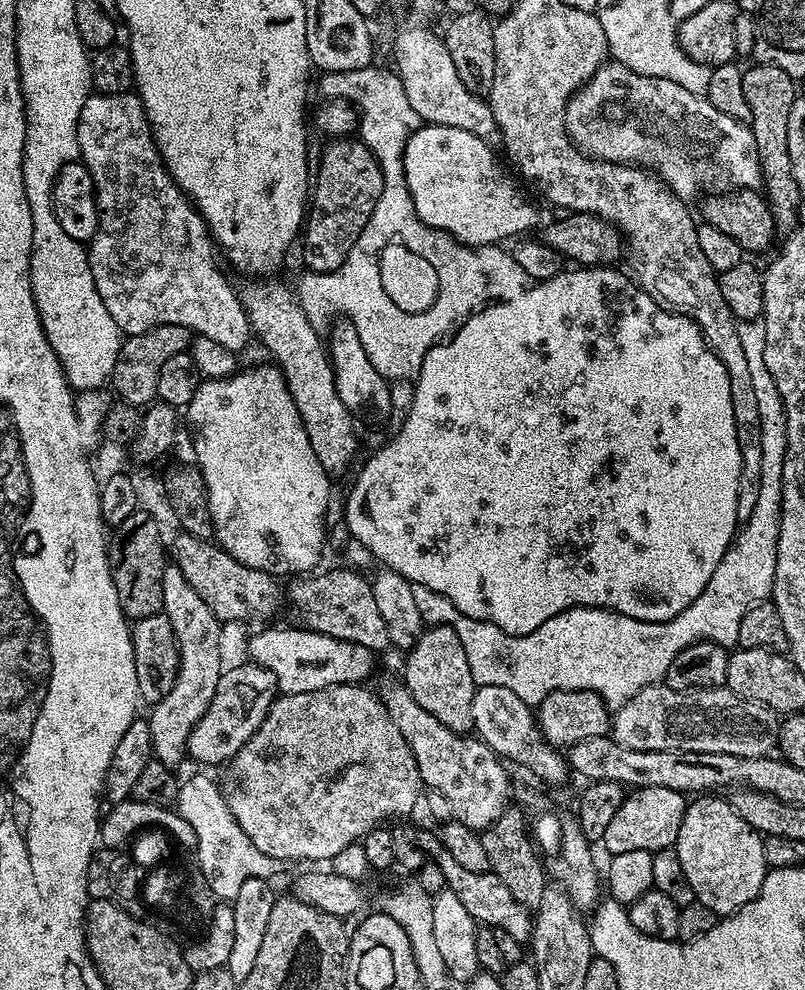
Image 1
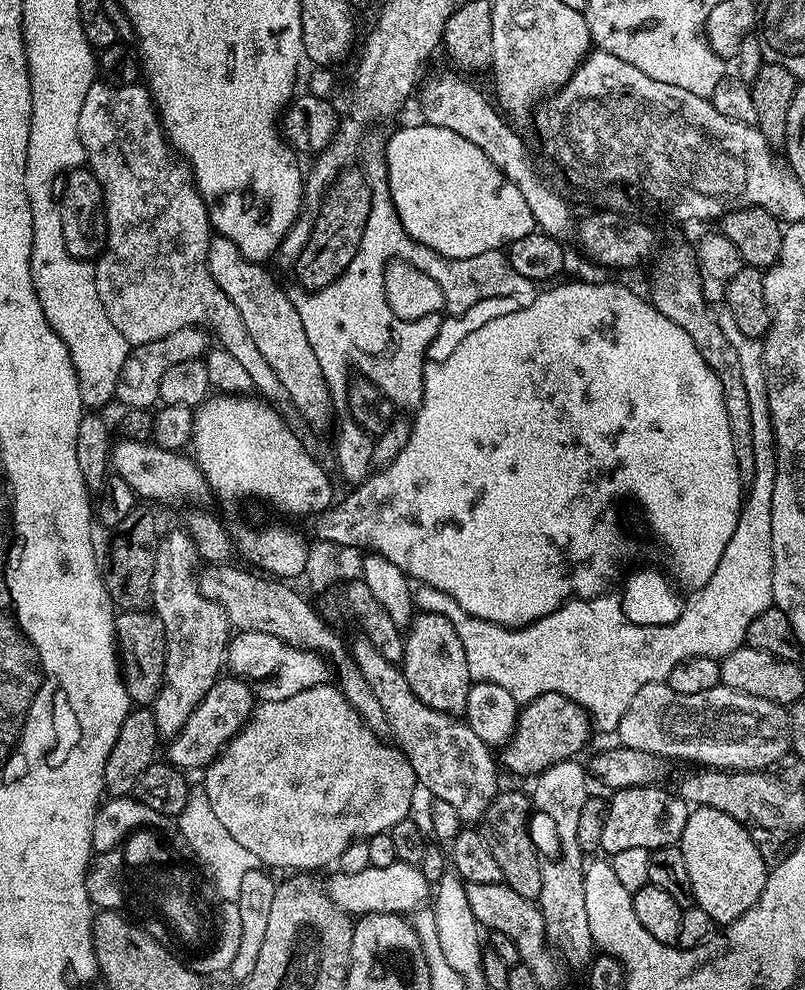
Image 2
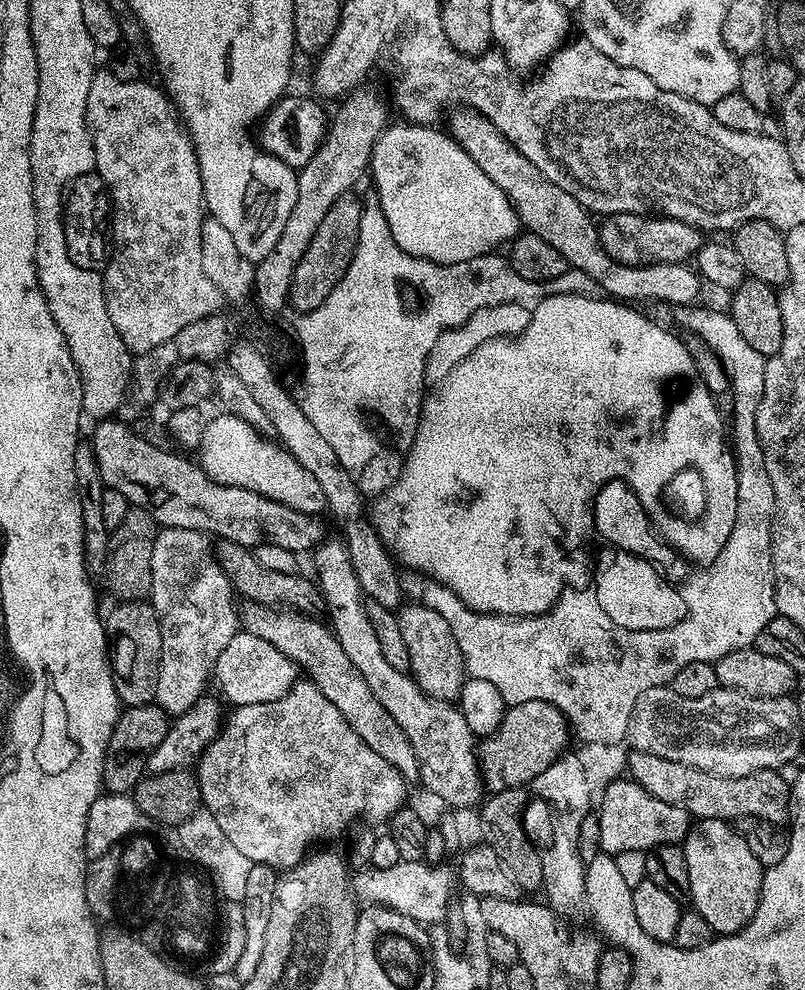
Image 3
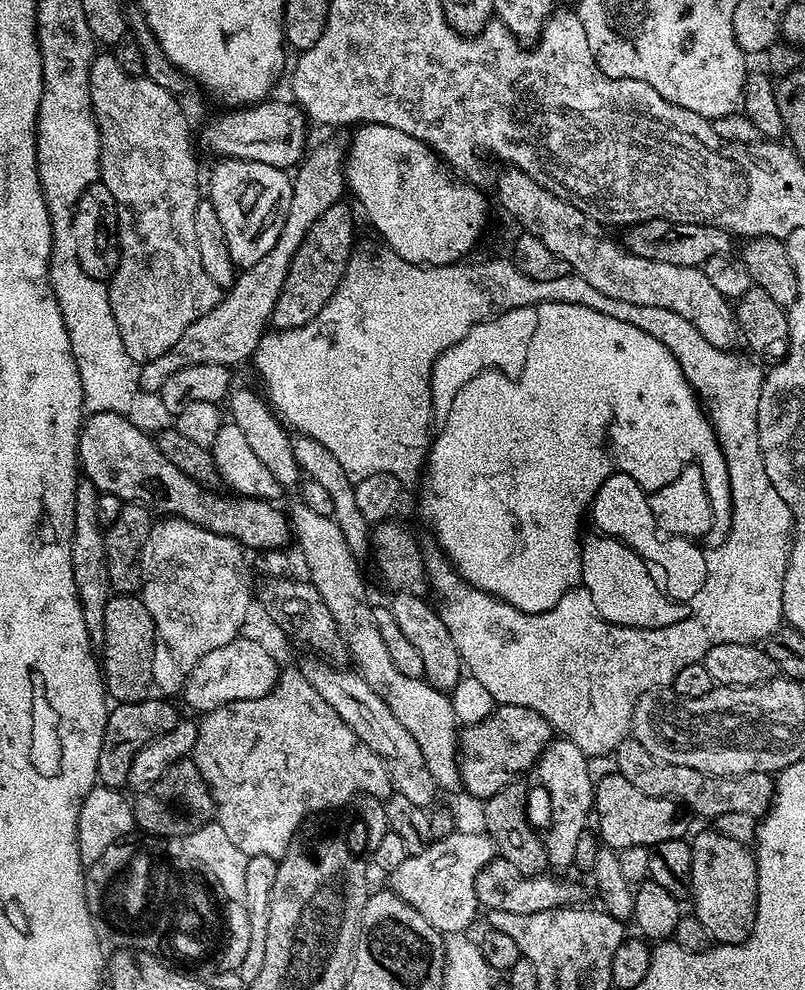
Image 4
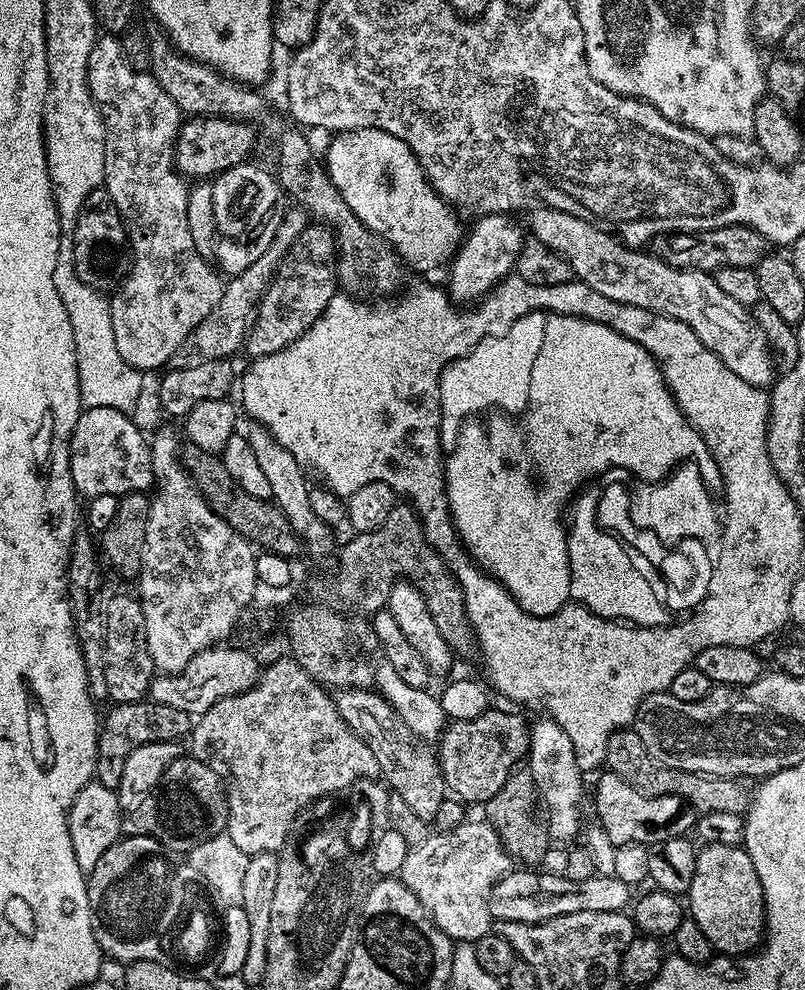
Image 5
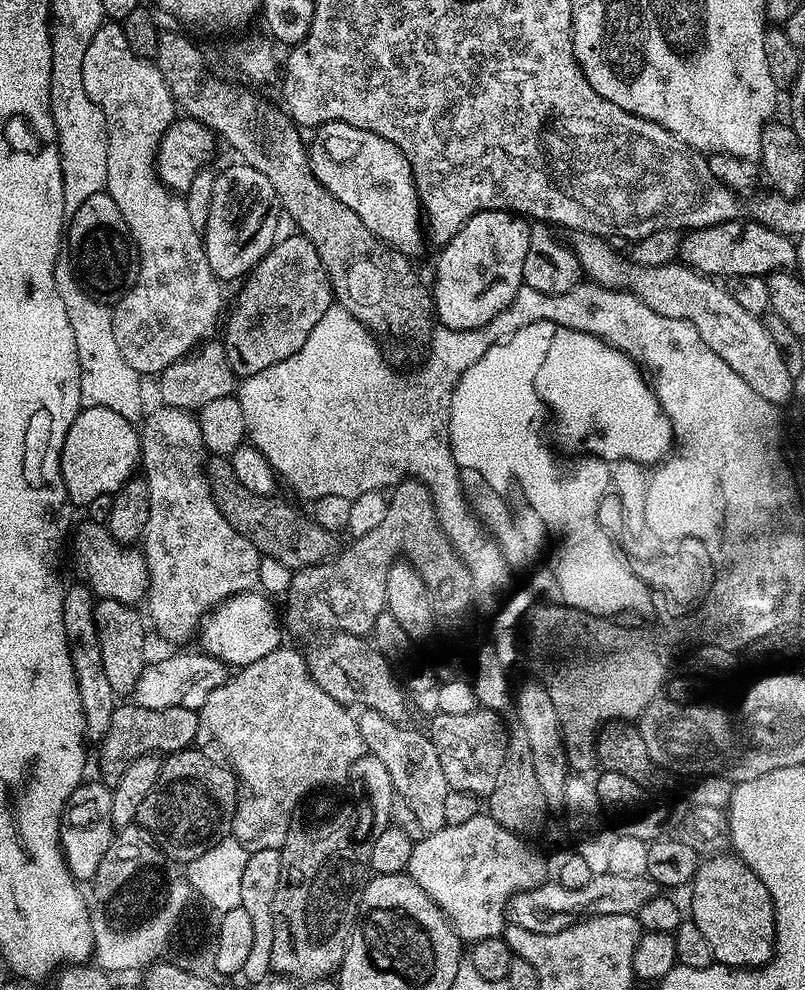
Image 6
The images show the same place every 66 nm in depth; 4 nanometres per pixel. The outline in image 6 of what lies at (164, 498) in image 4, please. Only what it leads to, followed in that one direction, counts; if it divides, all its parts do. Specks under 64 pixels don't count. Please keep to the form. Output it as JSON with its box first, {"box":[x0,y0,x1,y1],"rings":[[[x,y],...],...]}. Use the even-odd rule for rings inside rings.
{"box":[60,406,141,506],"rings":[[[106,406],[81,407],[80,413],[74,418],[66,434],[66,442],[62,442],[62,454],[60,455],[62,482],[66,486],[68,499],[73,505],[86,506],[94,501],[94,498],[115,494],[127,480],[137,475],[141,464],[140,434],[133,421],[122,418],[122,414],[114,410],[106,410]]]}

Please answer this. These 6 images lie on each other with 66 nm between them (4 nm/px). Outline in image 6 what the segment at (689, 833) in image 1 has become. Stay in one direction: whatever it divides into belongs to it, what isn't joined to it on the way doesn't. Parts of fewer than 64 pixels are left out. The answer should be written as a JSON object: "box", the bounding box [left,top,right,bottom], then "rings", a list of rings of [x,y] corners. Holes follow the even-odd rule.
{"box":[690,854,776,968],"rings":[[[712,854],[701,863],[690,885],[690,918],[714,949],[714,961],[731,968],[761,968],[776,953],[776,915],[770,890],[735,854]]]}

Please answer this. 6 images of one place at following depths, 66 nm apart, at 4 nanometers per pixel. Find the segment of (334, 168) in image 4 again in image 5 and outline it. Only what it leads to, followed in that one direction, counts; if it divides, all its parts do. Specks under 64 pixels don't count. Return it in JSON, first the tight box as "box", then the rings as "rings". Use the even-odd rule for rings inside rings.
{"box":[168,206,309,368],"rings":[[[292,206],[285,211],[284,216],[280,219],[278,230],[274,234],[274,242],[270,242],[270,246],[266,246],[266,254],[262,254],[262,258],[258,258],[258,262],[254,262],[254,266],[242,270],[242,274],[231,277],[224,284],[224,293],[218,306],[209,308],[205,316],[201,316],[195,321],[186,342],[182,342],[182,346],[178,346],[176,353],[168,357],[168,368],[185,368],[186,366],[198,366],[202,362],[211,360],[227,360],[235,357],[234,354],[239,348],[241,351],[245,347],[252,326],[252,318],[264,296],[264,291],[272,281],[272,276],[276,273],[282,258],[286,258],[290,246],[294,246],[294,238],[298,238],[298,234],[302,234],[302,230],[308,227],[309,223],[309,217],[301,208]]]}

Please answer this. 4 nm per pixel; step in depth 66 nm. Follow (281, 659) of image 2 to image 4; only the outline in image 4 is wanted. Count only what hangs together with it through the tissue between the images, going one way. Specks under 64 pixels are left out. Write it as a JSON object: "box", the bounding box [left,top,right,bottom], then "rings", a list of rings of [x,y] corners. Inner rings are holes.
{"box":[182,638,282,714],"rings":[[[237,638],[231,640],[226,646],[218,646],[218,650],[210,650],[210,654],[203,656],[198,662],[198,666],[194,666],[194,670],[188,676],[188,681],[184,683],[184,691],[182,693],[182,699],[194,711],[200,712],[199,714],[207,714],[223,704],[242,702],[250,698],[262,698],[274,687],[282,671],[281,665],[276,665],[275,658],[258,641],[244,639]]]}

